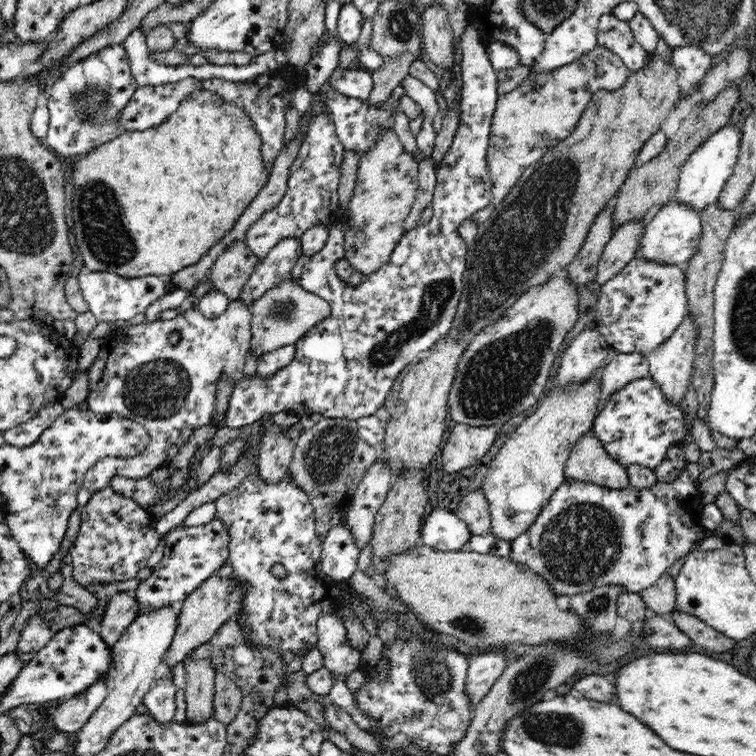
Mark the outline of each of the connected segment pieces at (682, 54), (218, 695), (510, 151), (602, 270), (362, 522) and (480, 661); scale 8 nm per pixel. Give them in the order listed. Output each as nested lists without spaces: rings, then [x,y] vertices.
[[[683,46],[673,48],[672,61],[679,74],[679,81],[688,89],[695,89],[712,68],[714,58],[706,54],[700,47]]]
[[[217,671],[215,673],[212,718],[222,724],[228,724],[238,714],[242,698],[243,694],[234,680]]]
[[[596,45],[589,53],[573,60],[566,66],[555,68],[549,73],[530,72],[527,79],[512,92],[500,95],[491,120],[489,144],[487,149],[487,167],[493,182],[490,204],[470,216],[476,226],[481,225],[490,218],[493,210],[508,196],[513,186],[516,186],[525,168],[537,163],[560,140],[570,136],[574,126],[586,106],[598,91],[617,91],[627,83],[630,74],[624,61],[604,46]]]
[[[634,221],[623,224],[613,232],[596,266],[596,284],[604,286],[637,257],[638,240],[644,232],[644,226],[643,221]]]
[[[378,456],[354,492],[345,522],[351,528],[357,545],[362,549],[371,542],[374,516],[391,490],[395,473],[383,458]]]
[[[482,650],[475,651],[469,660],[466,677],[466,692],[471,704],[478,704],[490,692],[492,685],[502,676],[509,662],[502,652],[486,654]]]

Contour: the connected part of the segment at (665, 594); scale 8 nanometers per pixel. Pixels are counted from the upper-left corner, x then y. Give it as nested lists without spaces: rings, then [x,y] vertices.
[[[662,575],[650,588],[639,592],[646,608],[653,610],[656,615],[673,612],[676,608],[676,587],[674,579]]]

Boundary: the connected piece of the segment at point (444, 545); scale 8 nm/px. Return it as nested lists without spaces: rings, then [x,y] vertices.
[[[434,508],[423,519],[419,543],[442,552],[463,550],[472,535],[468,524],[448,509]]]

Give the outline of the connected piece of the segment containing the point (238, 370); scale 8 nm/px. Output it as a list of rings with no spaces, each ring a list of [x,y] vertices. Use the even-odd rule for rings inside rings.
[[[238,300],[231,301],[226,309],[226,312],[223,315],[218,316],[214,320],[208,320],[198,309],[188,309],[185,312],[178,313],[175,318],[172,320],[155,320],[152,322],[137,324],[137,325],[122,325],[116,329],[116,331],[106,339],[101,342],[101,350],[98,354],[98,357],[94,360],[94,363],[87,370],[88,374],[88,383],[89,390],[87,392],[86,402],[88,404],[88,410],[96,414],[108,414],[108,413],[118,413],[118,415],[128,418],[130,420],[136,421],[136,423],[142,424],[144,428],[148,431],[150,435],[150,442],[146,447],[146,450],[138,456],[133,456],[130,458],[122,459],[120,457],[106,457],[102,460],[99,460],[90,470],[86,470],[85,480],[83,486],[90,491],[90,493],[96,493],[99,489],[109,487],[110,482],[114,476],[122,476],[128,479],[139,480],[143,477],[148,477],[152,470],[156,470],[162,466],[167,465],[170,459],[173,456],[178,454],[180,446],[188,442],[188,438],[192,436],[192,432],[196,428],[202,426],[209,426],[213,422],[213,417],[215,416],[215,400],[217,393],[217,385],[221,380],[223,375],[230,375],[230,379],[234,381],[234,386],[238,383],[238,380],[241,380],[241,377],[244,375],[244,360],[248,349],[251,348],[251,311],[250,306],[245,305],[243,302]],[[173,332],[179,333],[179,342],[176,345],[172,345],[169,340],[169,336]]]

